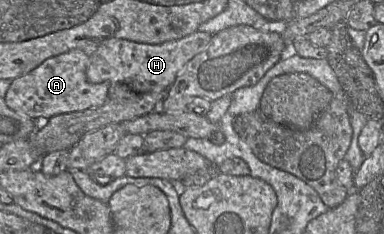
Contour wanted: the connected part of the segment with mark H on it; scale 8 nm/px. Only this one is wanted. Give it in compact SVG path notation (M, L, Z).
M195 31L183 38L152 45L125 39L111 38L101 42L89 58L86 70L91 83L118 83L125 80L139 81L139 96L147 92L166 93L186 63L204 51L212 35Z

